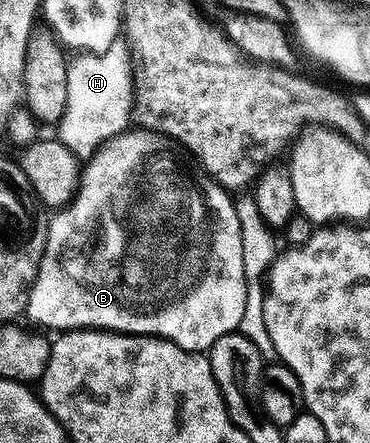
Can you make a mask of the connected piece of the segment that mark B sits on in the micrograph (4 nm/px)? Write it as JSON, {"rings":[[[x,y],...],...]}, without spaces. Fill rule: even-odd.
{"rings":[[[138,126],[132,127],[125,132],[118,132],[113,138],[109,138],[101,147],[94,152],[89,159],[82,165],[79,173],[79,188],[75,191],[75,196],[72,197],[68,204],[63,205],[58,209],[47,221],[47,237],[45,238],[45,250],[41,254],[41,266],[37,270],[37,278],[31,287],[31,293],[27,295],[27,310],[25,313],[26,319],[31,319],[32,325],[38,326],[40,329],[48,330],[47,328],[59,328],[55,330],[74,330],[77,328],[102,328],[105,332],[128,332],[134,336],[159,336],[162,340],[173,342],[177,346],[181,346],[181,350],[189,350],[190,352],[206,353],[212,346],[213,342],[217,342],[217,338],[221,338],[225,334],[236,331],[241,322],[241,314],[245,314],[245,302],[247,301],[247,279],[245,278],[245,265],[241,255],[241,226],[237,222],[237,210],[232,193],[228,189],[211,179],[210,176],[202,171],[190,168],[183,161],[185,157],[184,149],[180,148],[174,140],[167,136],[162,136],[160,132],[151,132],[147,128]]]}

